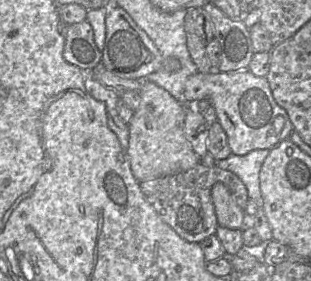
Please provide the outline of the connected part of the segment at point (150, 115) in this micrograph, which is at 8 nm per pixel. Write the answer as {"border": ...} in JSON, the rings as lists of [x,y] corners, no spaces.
{"border":[[[141,81],[141,102],[129,128],[126,154],[131,171],[138,182],[185,172],[201,160],[184,133],[185,108],[169,92],[153,82]]]}

